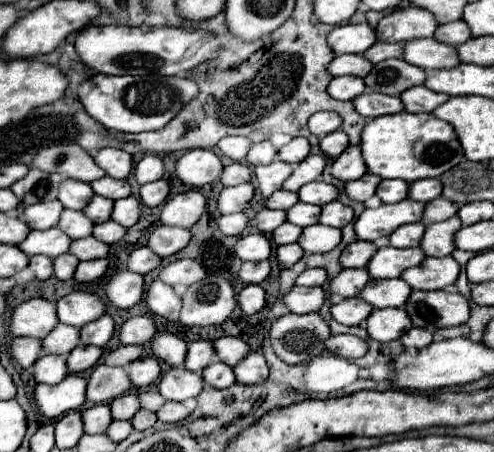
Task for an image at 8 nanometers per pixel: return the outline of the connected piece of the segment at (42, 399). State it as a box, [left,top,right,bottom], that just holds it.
[33,373,87,419]

